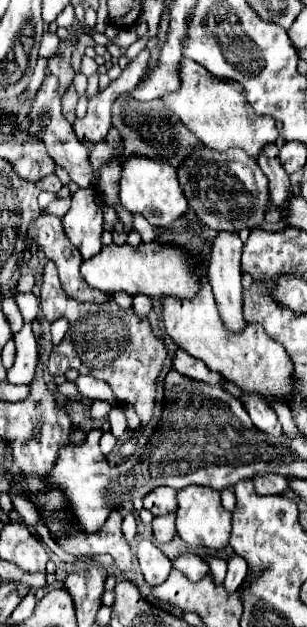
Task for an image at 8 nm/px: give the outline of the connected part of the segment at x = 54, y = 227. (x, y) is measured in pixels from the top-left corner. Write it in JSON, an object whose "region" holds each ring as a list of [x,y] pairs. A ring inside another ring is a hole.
{"region":[[[41,213],[41,217],[29,225],[27,245],[29,245],[31,241],[35,241],[35,243],[43,249],[43,253],[47,255],[47,259],[51,259],[51,261],[57,265],[59,279],[61,279],[61,287],[63,287],[65,293],[71,295],[73,299],[77,299],[77,301],[81,301],[81,303],[95,303],[95,301],[105,303],[105,301],[111,301],[111,303],[119,305],[121,309],[131,309],[131,307],[133,307],[133,295],[127,295],[125,291],[117,291],[117,293],[95,291],[95,289],[91,289],[91,287],[81,279],[81,275],[79,275],[79,251],[75,251],[75,247],[71,247],[71,243],[67,241],[59,217],[53,217],[53,215],[45,215],[45,213]]]}

